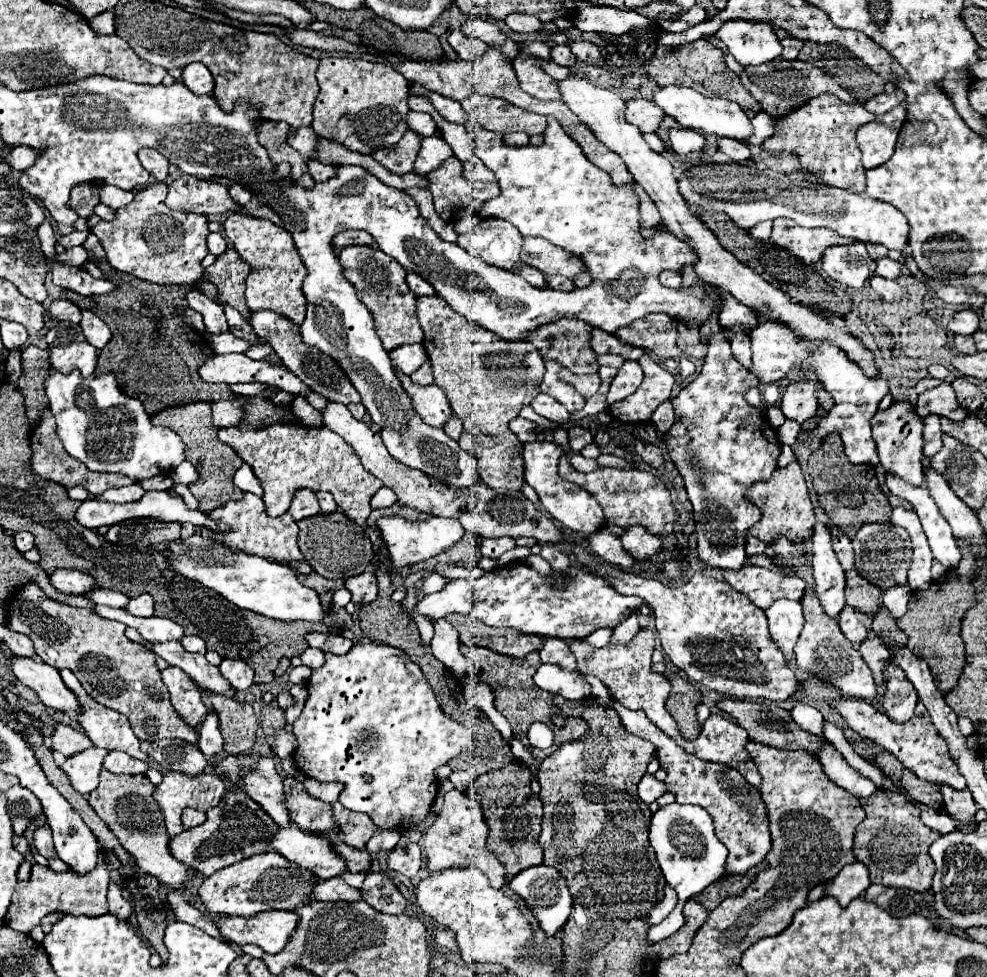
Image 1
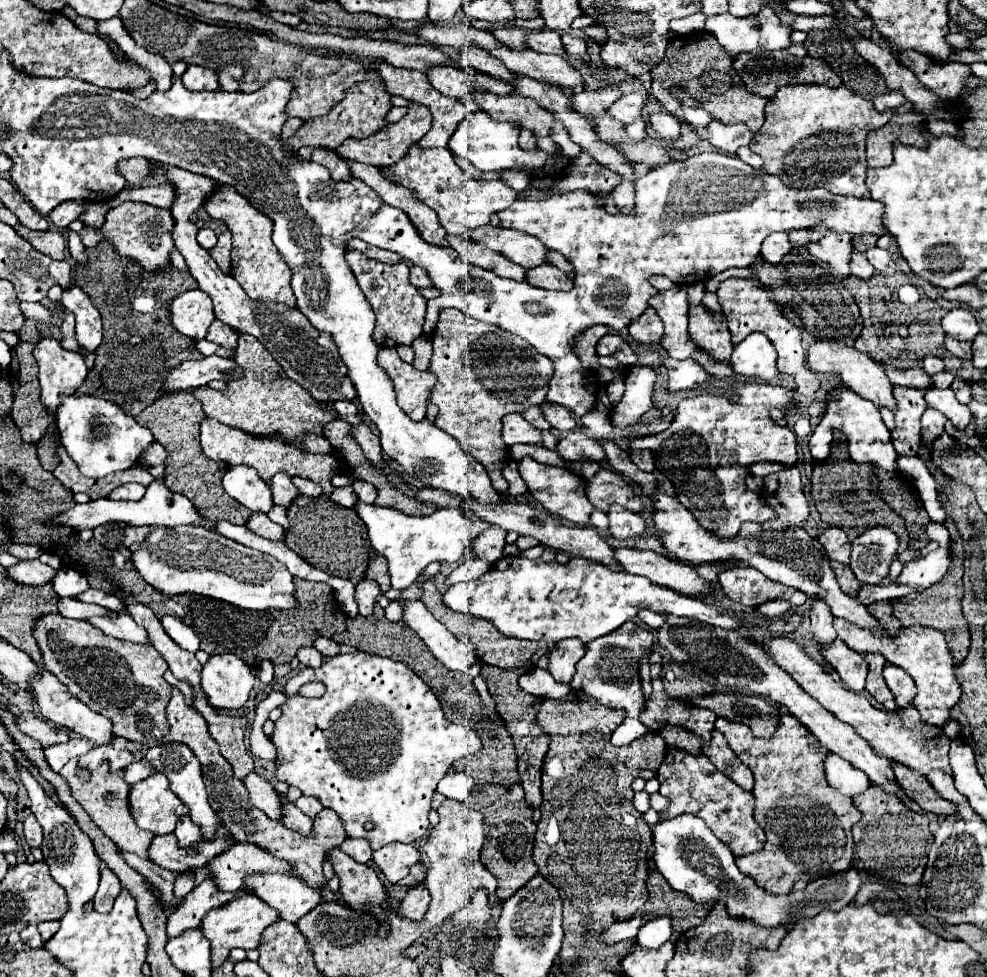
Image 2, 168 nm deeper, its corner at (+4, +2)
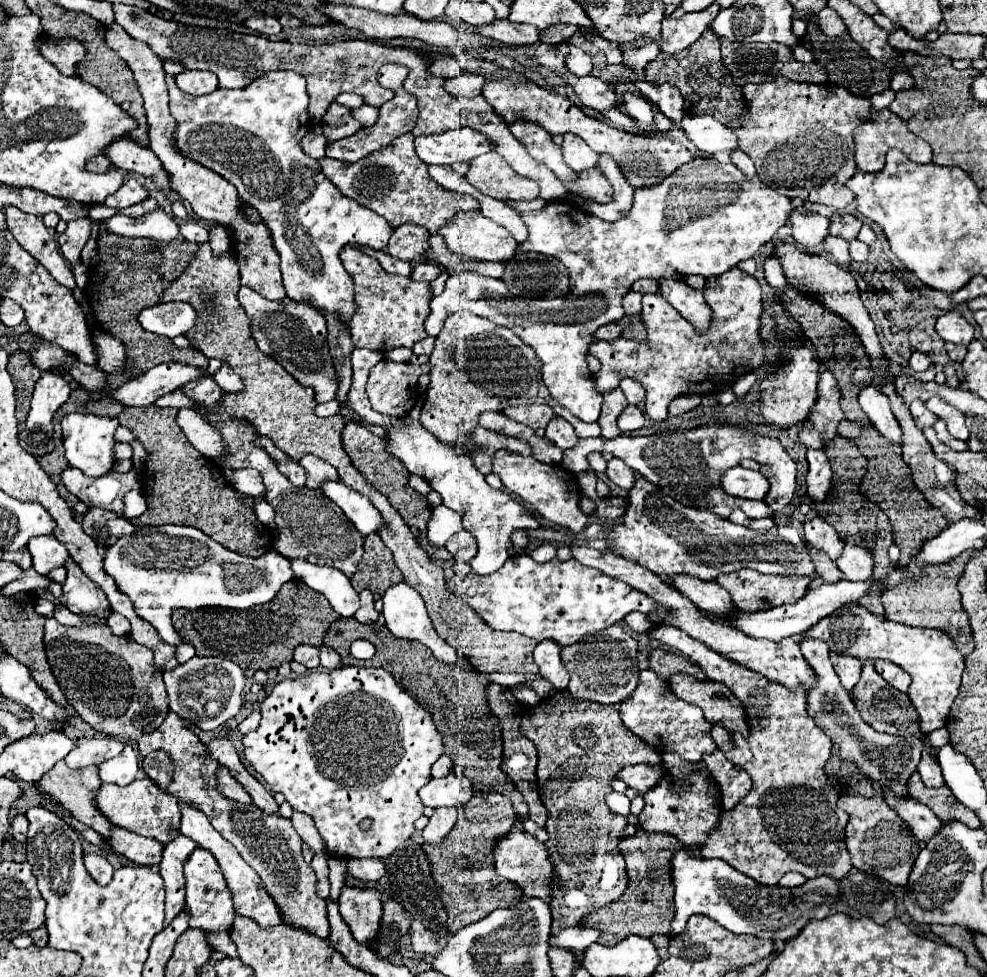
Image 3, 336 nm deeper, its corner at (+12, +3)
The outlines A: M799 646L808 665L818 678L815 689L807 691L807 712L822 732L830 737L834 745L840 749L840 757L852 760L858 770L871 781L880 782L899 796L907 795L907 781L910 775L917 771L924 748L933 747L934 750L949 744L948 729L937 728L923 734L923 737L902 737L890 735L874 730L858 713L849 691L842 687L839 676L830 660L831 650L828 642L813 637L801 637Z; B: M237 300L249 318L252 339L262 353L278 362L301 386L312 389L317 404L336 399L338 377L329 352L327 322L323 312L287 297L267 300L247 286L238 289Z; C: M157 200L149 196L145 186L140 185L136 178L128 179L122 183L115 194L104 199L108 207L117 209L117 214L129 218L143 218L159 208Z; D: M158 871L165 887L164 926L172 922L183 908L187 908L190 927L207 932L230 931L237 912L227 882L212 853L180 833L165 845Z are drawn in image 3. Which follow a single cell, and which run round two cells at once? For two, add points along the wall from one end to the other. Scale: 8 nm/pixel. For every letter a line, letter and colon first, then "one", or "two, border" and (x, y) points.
A: one
B: one
C: two, border (149, 197), (127, 207), (117, 209)
D: two, border (199, 847), (189, 854), (183, 864), (185, 907)

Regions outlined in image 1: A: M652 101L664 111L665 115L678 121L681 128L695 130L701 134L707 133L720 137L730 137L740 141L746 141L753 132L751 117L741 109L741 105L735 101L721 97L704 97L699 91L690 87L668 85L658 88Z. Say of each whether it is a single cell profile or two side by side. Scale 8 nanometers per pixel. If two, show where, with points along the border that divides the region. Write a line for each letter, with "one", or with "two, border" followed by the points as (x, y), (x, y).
A: one

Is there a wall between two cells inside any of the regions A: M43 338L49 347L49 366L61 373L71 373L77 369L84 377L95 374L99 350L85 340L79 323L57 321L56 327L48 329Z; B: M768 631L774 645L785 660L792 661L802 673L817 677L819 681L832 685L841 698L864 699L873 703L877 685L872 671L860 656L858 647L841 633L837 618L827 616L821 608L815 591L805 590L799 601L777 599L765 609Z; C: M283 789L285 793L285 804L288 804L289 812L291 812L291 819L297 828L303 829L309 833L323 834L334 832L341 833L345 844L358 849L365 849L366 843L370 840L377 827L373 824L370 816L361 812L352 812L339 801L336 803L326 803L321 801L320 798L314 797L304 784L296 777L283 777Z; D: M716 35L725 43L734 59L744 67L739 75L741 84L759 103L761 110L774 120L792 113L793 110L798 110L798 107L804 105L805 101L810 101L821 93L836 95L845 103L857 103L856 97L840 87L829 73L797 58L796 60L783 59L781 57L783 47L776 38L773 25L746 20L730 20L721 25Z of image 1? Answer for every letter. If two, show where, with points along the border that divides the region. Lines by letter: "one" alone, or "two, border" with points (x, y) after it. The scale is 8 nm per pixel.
A: one
B: two, border (799, 601), (802, 607), (804, 623), (793, 646), (793, 659)
C: two, border (331, 803), (332, 817), (341, 832)
D: two, border (780, 55), (766, 62), (749, 65), (744, 68)

